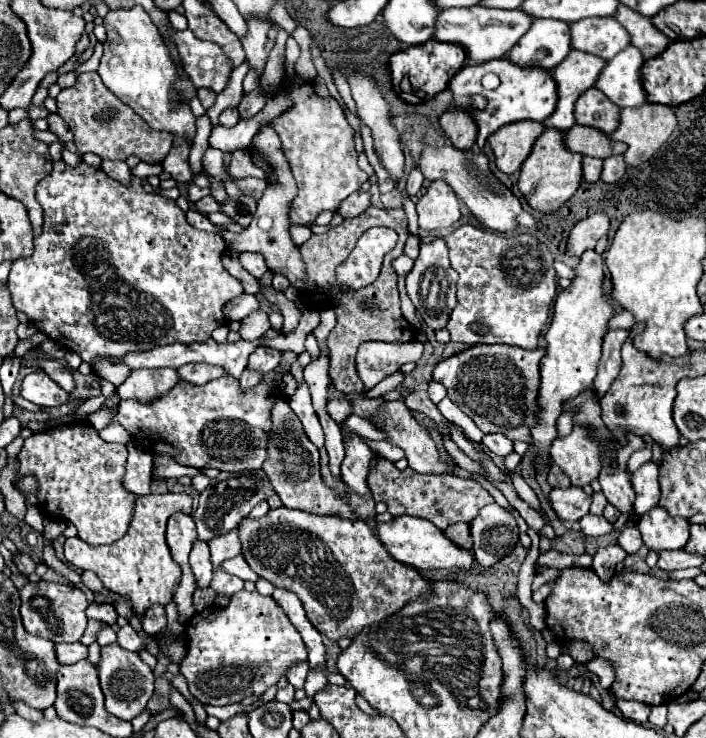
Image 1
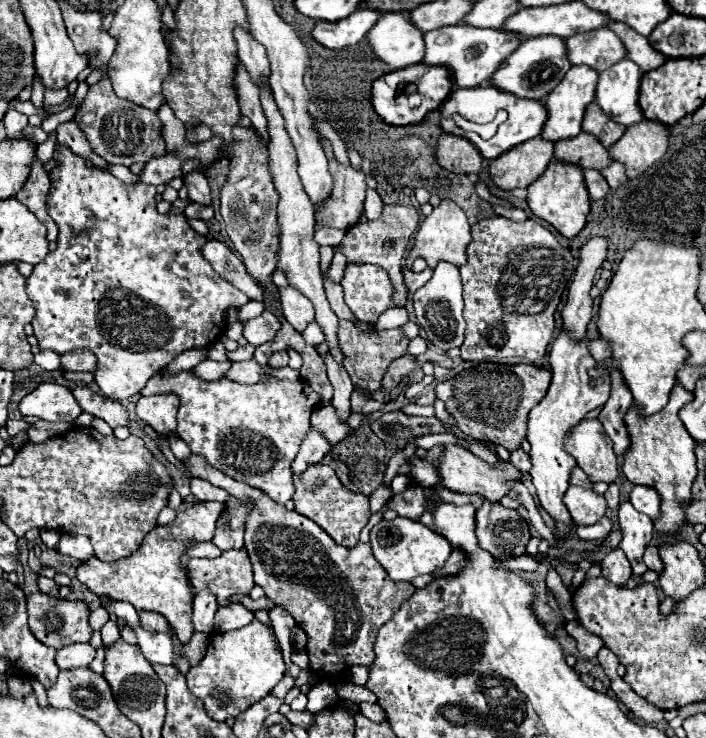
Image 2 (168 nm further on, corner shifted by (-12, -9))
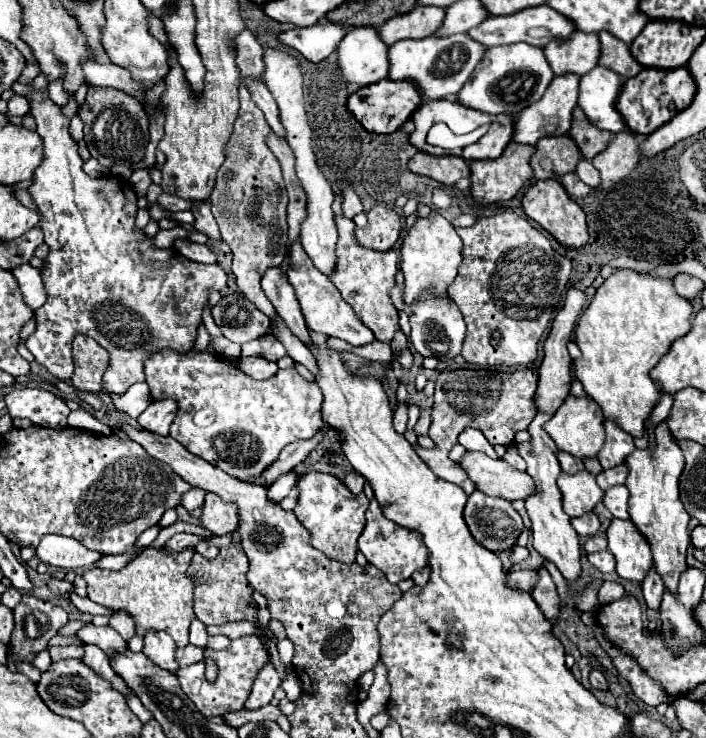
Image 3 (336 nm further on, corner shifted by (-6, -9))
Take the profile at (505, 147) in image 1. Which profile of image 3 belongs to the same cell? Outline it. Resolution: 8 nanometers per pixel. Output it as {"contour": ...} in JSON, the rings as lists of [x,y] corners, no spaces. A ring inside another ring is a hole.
{"contour":[[[510,142],[506,150],[492,160],[474,160],[470,162],[470,182],[472,182],[472,198],[480,204],[496,204],[496,202],[506,202],[518,194],[518,190],[524,186],[526,180],[532,178],[532,168],[530,168],[530,156],[534,154],[532,146],[522,146]]]}

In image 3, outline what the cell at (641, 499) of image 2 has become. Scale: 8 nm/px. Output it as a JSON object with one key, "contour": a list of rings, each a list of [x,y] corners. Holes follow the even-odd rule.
{"contour":[[[614,486],[604,492],[602,498],[606,510],[612,514],[612,518],[628,520],[628,492],[624,486]]]}

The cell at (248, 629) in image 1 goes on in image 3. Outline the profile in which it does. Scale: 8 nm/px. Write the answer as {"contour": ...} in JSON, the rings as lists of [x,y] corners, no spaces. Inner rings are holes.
{"contour":[[[242,636],[238,640],[232,640],[230,648],[226,650],[204,650],[206,658],[214,658],[218,664],[218,678],[216,682],[208,682],[204,676],[204,662],[190,664],[186,668],[180,668],[176,672],[182,690],[188,694],[188,698],[194,702],[194,706],[206,716],[222,716],[222,712],[240,710],[244,708],[244,702],[250,694],[250,684],[254,682],[254,676],[258,674],[258,668],[266,662],[266,650],[262,648],[262,642],[256,636]]]}

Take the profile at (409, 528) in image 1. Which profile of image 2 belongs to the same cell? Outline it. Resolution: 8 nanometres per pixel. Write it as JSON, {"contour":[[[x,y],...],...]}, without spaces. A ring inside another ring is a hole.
{"contour":[[[400,516],[378,522],[370,532],[370,544],[376,560],[386,568],[392,580],[414,580],[420,574],[432,574],[446,564],[450,554],[450,542],[444,536],[432,532],[420,522]]]}

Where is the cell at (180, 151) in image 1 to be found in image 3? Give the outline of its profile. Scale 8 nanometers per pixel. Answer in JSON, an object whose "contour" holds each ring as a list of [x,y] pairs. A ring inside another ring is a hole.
{"contour":[[[192,204],[192,214],[194,214],[194,228],[196,232],[206,234],[210,240],[220,240],[218,224],[210,212],[210,204]]]}

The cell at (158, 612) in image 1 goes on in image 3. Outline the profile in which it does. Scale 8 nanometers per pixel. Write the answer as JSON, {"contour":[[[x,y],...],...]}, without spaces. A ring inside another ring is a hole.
{"contour":[[[114,612],[114,614],[110,616],[110,626],[112,626],[116,632],[120,632],[120,636],[122,636],[126,642],[128,642],[128,640],[134,636],[134,632],[136,632],[136,624],[134,624],[132,616],[126,614],[126,612]]]}

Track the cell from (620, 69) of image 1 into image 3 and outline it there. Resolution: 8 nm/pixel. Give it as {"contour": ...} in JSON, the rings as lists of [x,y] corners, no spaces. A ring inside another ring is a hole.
{"contour":[[[596,66],[580,78],[578,106],[594,126],[614,134],[626,130],[626,124],[614,106],[620,86],[622,78],[602,66]]]}

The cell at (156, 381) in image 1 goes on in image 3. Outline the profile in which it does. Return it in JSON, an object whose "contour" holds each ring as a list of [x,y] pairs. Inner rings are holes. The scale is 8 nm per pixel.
{"contour":[[[154,400],[138,416],[138,424],[144,430],[154,432],[158,436],[168,436],[168,428],[176,418],[176,412],[178,412],[178,404],[174,400]]]}

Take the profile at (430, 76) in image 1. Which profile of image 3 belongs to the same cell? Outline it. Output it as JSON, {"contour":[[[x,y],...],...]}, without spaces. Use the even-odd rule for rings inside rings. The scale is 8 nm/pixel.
{"contour":[[[380,80],[378,84],[370,84],[370,88],[360,88],[346,102],[350,114],[366,128],[366,132],[374,134],[390,134],[398,130],[410,118],[414,108],[418,108],[418,104],[420,100],[418,92],[414,92],[414,84],[394,84],[394,80]]]}

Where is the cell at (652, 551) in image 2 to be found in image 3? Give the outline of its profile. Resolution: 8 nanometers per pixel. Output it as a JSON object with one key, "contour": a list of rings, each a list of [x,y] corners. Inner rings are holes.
{"contour":[[[654,568],[648,572],[648,576],[646,576],[644,584],[642,584],[642,594],[644,594],[644,604],[650,610],[658,610],[660,608],[664,588],[662,588],[662,578],[658,576],[658,572],[654,572]]]}

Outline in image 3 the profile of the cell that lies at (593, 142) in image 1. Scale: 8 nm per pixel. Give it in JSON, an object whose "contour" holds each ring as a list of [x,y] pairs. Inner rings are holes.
{"contour":[[[568,134],[540,138],[534,148],[536,152],[530,158],[530,166],[534,168],[536,180],[550,180],[574,172],[574,164],[582,158],[578,146]]]}

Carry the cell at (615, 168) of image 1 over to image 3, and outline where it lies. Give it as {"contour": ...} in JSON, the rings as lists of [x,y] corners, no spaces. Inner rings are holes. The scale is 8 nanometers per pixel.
{"contour":[[[580,160],[574,172],[576,172],[576,176],[578,176],[584,184],[588,184],[590,188],[596,188],[596,186],[598,186],[600,176],[598,176],[598,172],[596,172],[596,168],[592,166],[590,160]]]}

